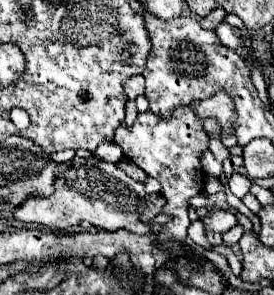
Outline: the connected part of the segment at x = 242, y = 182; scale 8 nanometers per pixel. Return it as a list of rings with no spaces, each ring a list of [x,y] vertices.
[[[237,173],[231,175],[231,179],[229,179],[229,189],[235,193],[235,197],[243,199],[243,197],[249,193],[249,187],[251,187],[251,183],[249,183],[247,177],[237,175]]]

